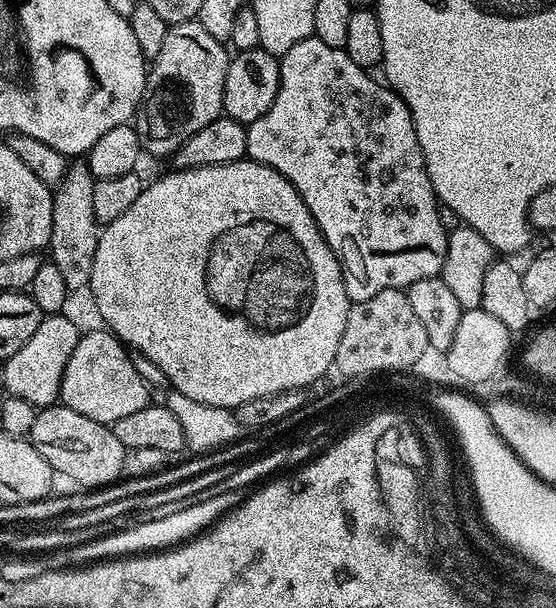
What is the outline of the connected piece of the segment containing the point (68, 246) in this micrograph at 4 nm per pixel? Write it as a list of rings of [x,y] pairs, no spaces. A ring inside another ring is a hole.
[[[76,162],[69,167],[68,172],[62,178],[62,182],[55,185],[52,192],[52,225],[50,226],[50,238],[48,239],[47,251],[52,252],[50,263],[58,266],[63,280],[69,290],[82,290],[88,288],[88,279],[94,270],[94,250],[98,250],[98,238],[100,237],[101,225],[94,218],[94,177],[88,169],[87,163]]]

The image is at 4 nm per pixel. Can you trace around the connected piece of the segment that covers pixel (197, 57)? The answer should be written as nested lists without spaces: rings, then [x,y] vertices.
[[[199,19],[169,27],[162,50],[151,57],[148,81],[134,117],[134,127],[145,153],[171,157],[190,134],[221,116],[229,59],[229,49],[211,34],[206,34]]]

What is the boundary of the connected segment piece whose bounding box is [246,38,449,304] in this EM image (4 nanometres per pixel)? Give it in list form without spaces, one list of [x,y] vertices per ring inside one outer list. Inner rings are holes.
[[[315,38],[298,42],[279,62],[280,85],[270,110],[247,125],[247,159],[278,170],[298,190],[338,258],[349,301],[357,304],[387,288],[407,290],[422,278],[440,276],[449,229],[440,217],[406,102],[387,83],[376,81],[375,75],[350,62],[343,48],[326,46]]]

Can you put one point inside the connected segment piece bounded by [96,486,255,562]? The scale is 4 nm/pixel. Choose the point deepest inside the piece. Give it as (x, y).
(169, 534)

